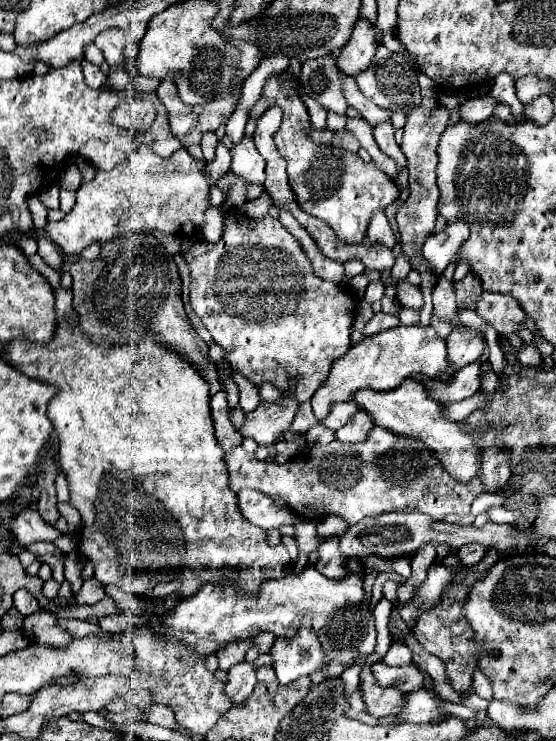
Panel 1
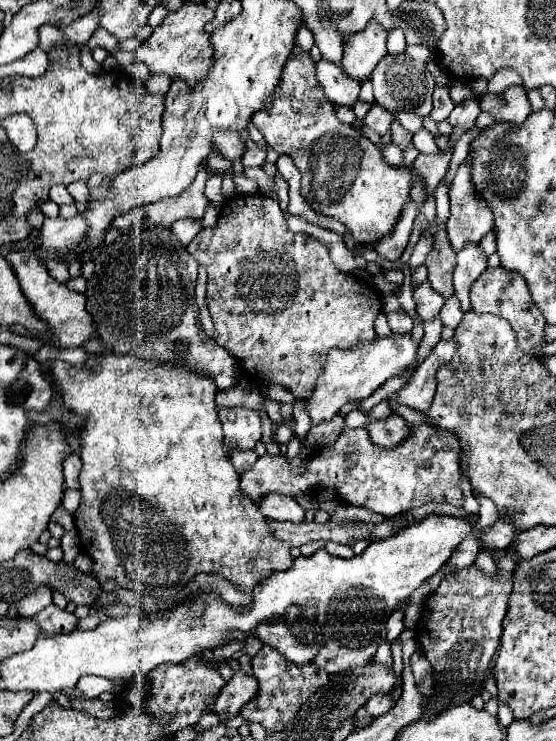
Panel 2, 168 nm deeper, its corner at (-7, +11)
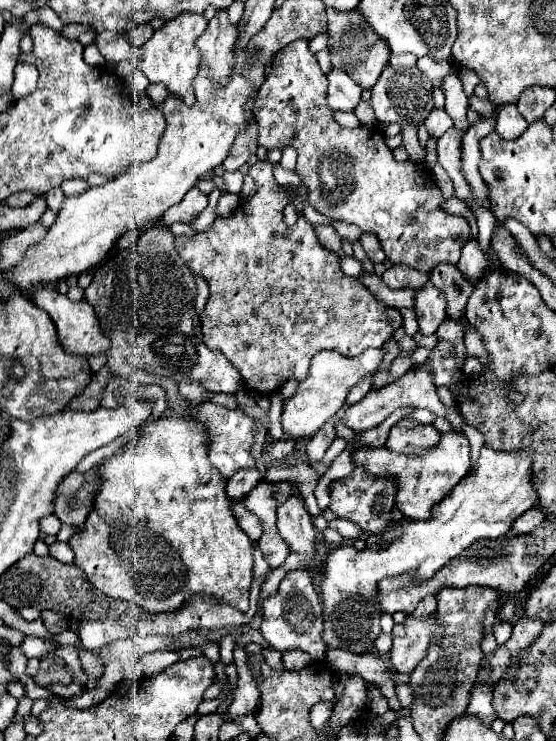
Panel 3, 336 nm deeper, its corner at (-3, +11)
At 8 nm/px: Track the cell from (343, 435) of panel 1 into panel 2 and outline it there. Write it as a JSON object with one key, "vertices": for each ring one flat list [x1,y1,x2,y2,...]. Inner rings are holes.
{"vertices":[[391,415,385,421,369,423,367,431,371,435,371,441,379,447,397,447,411,435,411,427,399,415]]}

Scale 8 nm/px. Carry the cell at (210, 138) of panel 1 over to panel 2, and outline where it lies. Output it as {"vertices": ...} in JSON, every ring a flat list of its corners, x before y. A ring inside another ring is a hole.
{"vertices":[[233,131,217,133,215,135,215,147,219,149,219,155,223,155,229,161,237,161,245,153,245,141,241,139,239,133,233,133]]}

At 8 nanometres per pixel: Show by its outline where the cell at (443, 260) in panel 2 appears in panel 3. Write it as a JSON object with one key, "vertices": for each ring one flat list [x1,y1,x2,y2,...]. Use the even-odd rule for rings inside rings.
{"vertices":[[435,265,429,277,431,277,431,283,445,293,447,315,453,319,459,319,471,295,473,283,469,283,455,265]]}

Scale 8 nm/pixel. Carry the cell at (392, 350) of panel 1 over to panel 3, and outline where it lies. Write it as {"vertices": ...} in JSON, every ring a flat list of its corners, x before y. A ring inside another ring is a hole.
{"vertices":[[367,349,357,357,343,357,335,351,321,351,311,359,309,377,299,383,297,393,291,399,285,399,283,409,283,431,293,439,309,439,313,437,323,423,327,423,343,405,351,387,355,387,361,379,373,375,383,363,385,349]]}

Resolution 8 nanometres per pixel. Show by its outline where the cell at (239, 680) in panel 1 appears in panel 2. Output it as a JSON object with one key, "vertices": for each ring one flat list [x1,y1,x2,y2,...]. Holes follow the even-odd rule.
{"vertices":[[237,671,233,679,217,695,213,713,219,717,219,723,225,723,227,719,237,717,241,707,255,695,257,695,257,681,243,671]]}

